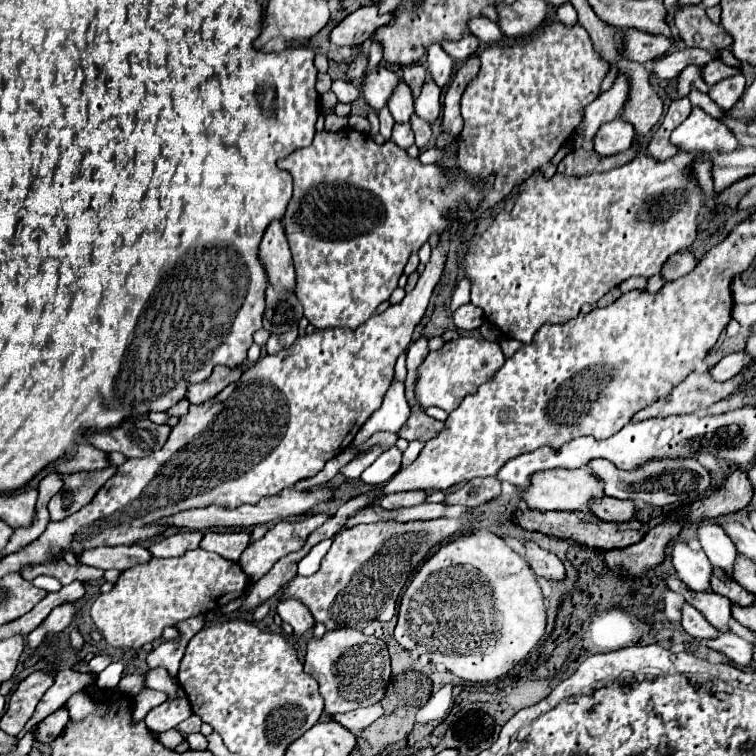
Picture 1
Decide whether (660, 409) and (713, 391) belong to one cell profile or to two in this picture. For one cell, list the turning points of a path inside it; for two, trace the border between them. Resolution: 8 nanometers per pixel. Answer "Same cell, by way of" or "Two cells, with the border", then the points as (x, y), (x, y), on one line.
Same cell, by way of (686, 398)

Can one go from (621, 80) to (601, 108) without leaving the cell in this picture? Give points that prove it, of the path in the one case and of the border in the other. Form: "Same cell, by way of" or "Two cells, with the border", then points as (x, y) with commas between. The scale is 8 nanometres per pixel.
Same cell, by way of (613, 96)

